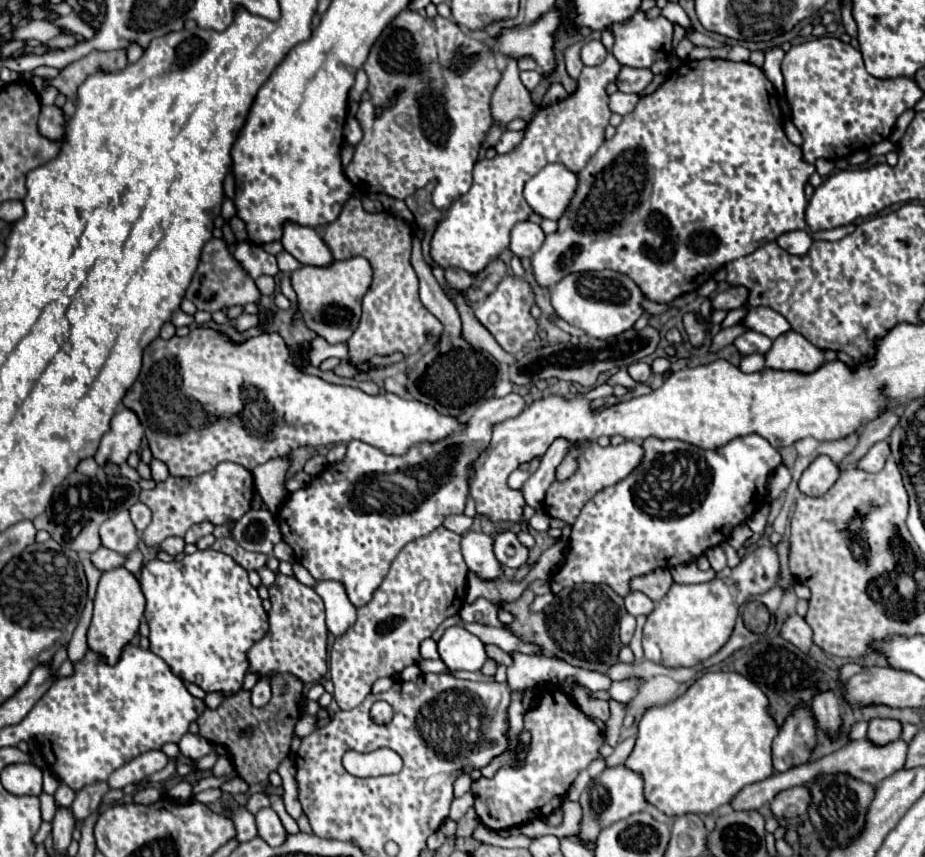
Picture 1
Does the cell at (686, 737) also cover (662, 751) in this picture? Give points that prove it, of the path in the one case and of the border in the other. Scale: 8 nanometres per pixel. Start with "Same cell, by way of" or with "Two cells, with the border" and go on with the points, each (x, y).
Same cell, by way of (674, 743)

